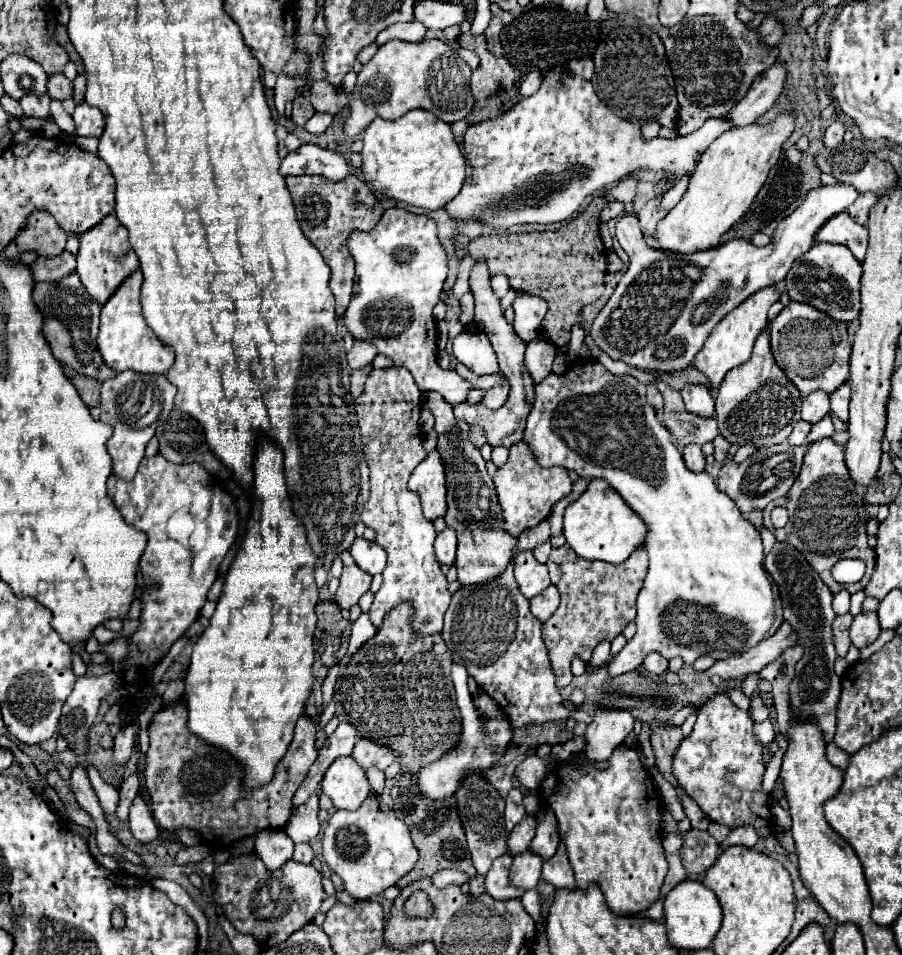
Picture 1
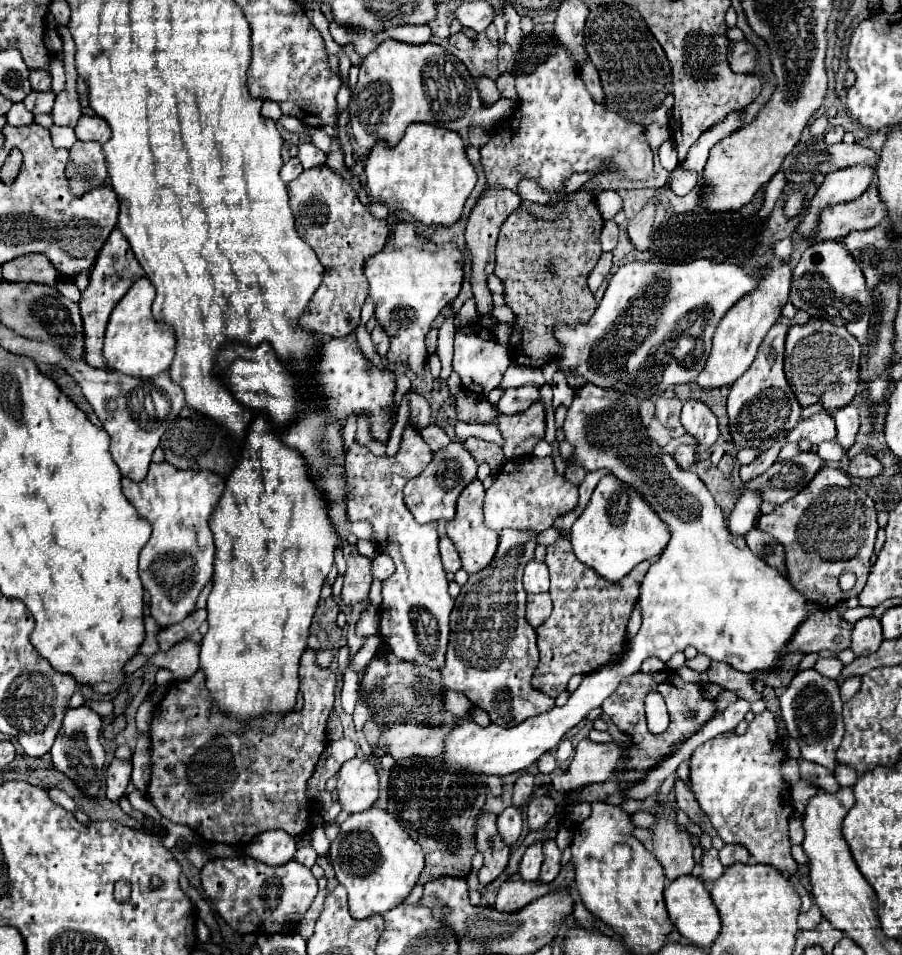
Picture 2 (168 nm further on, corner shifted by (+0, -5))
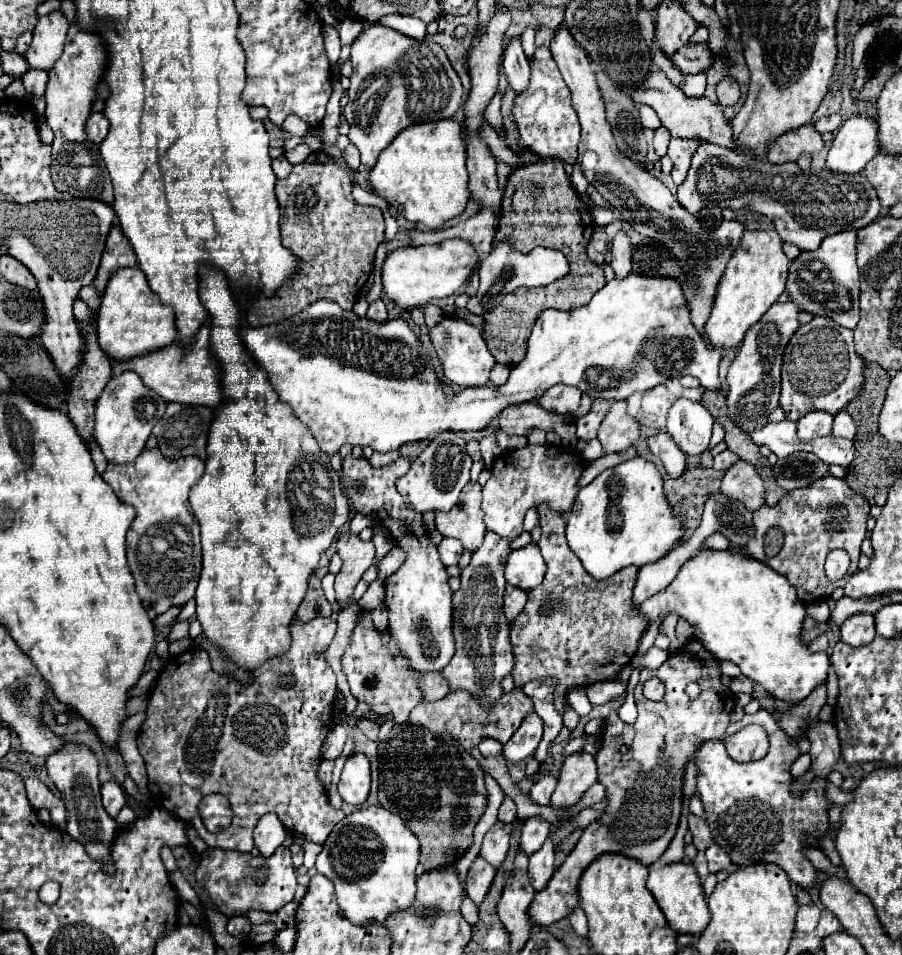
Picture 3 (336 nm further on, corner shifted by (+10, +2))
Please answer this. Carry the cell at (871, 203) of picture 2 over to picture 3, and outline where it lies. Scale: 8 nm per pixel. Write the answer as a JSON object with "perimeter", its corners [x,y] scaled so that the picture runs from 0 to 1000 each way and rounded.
{"perimeter":[[[780,149],[767,165],[763,186],[752,195],[752,212],[765,224],[789,216],[843,222],[858,232],[869,253],[878,253],[887,262],[905,262],[911,249],[962,237],[978,220],[976,207],[958,182],[929,182],[925,188],[918,191],[918,178],[887,178],[882,170],[865,174],[851,168],[838,170],[820,159]]]}

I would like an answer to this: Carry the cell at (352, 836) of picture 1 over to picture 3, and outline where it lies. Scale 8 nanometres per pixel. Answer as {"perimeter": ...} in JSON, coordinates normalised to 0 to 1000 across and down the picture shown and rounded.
{"perimeter":[[[408,844],[386,852],[370,865],[368,873],[359,882],[357,892],[353,894],[350,911],[370,924],[375,947],[390,968],[406,968],[408,963],[419,963],[426,968],[430,957],[448,953],[459,945],[461,936],[459,911],[463,907],[463,898],[466,898],[463,877],[448,865],[448,861],[439,852],[426,848],[424,844]]]}

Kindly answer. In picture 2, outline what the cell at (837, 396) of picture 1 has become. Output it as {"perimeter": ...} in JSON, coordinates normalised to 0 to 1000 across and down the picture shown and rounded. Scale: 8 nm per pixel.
{"perimeter":[[[938,424],[933,426],[933,430],[929,428],[925,432],[925,439],[927,439],[927,449],[929,449],[929,458],[927,462],[933,466],[936,470],[936,476],[929,485],[929,489],[940,495],[940,487],[942,487],[942,479],[940,479],[940,472],[942,468],[947,466],[949,462],[949,455],[951,455],[951,447],[953,447],[953,441],[951,441],[951,428],[947,424]]]}

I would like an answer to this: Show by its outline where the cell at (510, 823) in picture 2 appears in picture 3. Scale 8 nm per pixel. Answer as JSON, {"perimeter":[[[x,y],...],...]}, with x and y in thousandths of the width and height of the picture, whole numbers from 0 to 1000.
{"perimeter":[[[552,859],[537,875],[532,896],[539,898],[541,903],[545,903],[548,909],[554,909],[554,905],[561,898],[561,892],[565,886],[565,871],[568,871],[568,863]]]}

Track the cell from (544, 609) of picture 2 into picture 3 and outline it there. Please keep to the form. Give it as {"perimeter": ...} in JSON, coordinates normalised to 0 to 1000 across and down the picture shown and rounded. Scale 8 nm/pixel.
{"perimeter":[[[561,614],[561,624],[559,624],[559,641],[561,647],[568,651],[583,635],[585,630],[585,620],[576,618],[572,614]]]}

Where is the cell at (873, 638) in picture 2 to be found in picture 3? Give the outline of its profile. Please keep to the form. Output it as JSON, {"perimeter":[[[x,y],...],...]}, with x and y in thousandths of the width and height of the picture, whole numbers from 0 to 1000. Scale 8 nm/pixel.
{"perimeter":[[[949,643],[933,653],[933,670],[942,676],[965,674],[971,666],[969,645],[967,643]]]}

